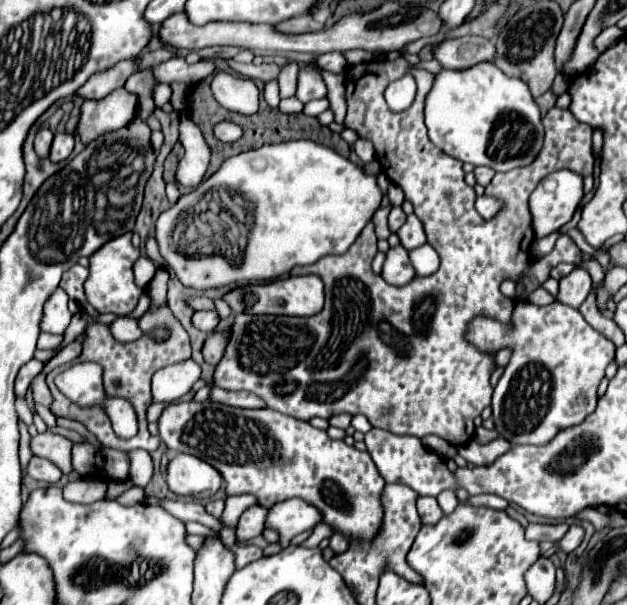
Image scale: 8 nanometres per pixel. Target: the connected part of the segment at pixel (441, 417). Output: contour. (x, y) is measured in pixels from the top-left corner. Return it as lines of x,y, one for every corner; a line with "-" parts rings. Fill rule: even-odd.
404,57
394,61
374,59
368,63
350,65
346,71
346,99
348,115
346,127
354,129
362,139
374,143
376,159
382,165
386,177
400,185
406,193
406,199
412,201
414,213
424,221
424,231
428,243
438,251
442,263
434,275
418,277
410,285
394,287
388,285
380,275
372,271
372,259
378,253
378,239
374,223
369,221
362,229
360,237
344,255
328,255
308,267
296,267
291,275
322,275
328,287
328,303
324,311
316,317
276,317
276,315
236,315
230,345
226,347
226,357
222,357
218,371
214,371
214,383
222,389
232,391
250,391
266,401
266,407
280,411
284,415
306,419
324,417
330,419
340,413
366,415
372,427
392,431
396,435
416,435
436,433
452,445
466,445
474,433
474,419
490,405
492,385
490,377
496,369
496,355
480,351
466,339
468,325
474,317
490,317
502,323
512,323
512,300
500,293
500,283
504,279
514,279
524,283
526,293
531,291
527,277
540,277
540,285
550,277
550,269
558,263
572,263
578,259
576,243
564,235
556,241
554,251
530,263
530,245
534,241
532,215
528,211
528,197
536,185
550,173
561,169
577,169
582,176
592,175
594,157
592,157
592,127
580,123
570,109
554,107
542,119
546,137
542,153
536,157
534,165
528,169
514,169
508,173
496,173
494,197
502,201
500,211
490,221
484,221
474,209
474,189
466,185
462,161
442,153
434,147
424,125
424,105
426,97
434,85
434,73
410,65
-
404,73
410,73
418,83
418,93
412,103
402,113
388,109
384,99
384,89
388,83
402,79

